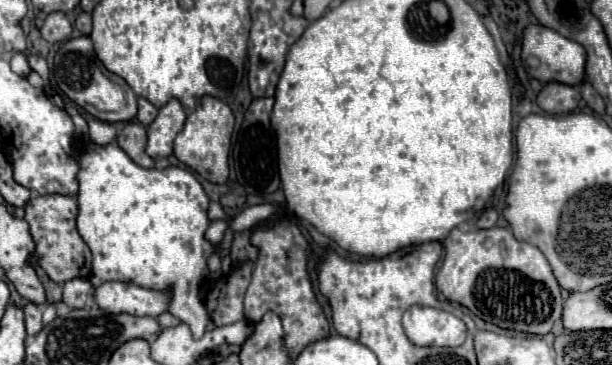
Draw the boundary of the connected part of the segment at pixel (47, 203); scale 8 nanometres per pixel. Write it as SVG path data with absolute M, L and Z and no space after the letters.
M62 194L34 196L26 204L24 220L30 224L30 232L36 242L36 258L40 266L46 270L46 274L50 276L50 280L58 284L80 276L80 260L82 260L82 276L88 278L92 272L90 248L86 246L86 242L76 230L76 214L78 214L76 200Z

